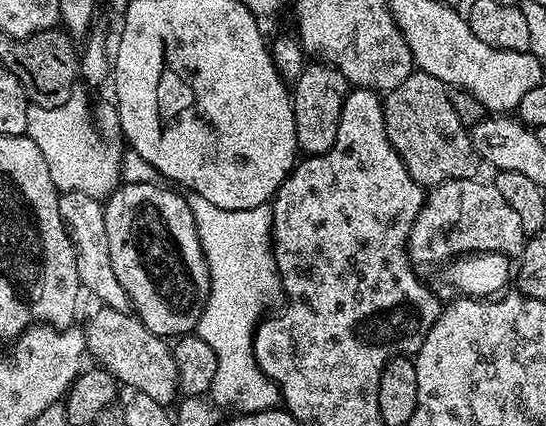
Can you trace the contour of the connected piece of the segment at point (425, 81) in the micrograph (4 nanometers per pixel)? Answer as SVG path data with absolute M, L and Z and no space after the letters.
M415 69L397 89L383 99L385 129L393 149L409 169L413 181L430 189L450 179L473 179L480 174L481 160L471 143L468 124L458 116L451 100L452 92L437 77Z

